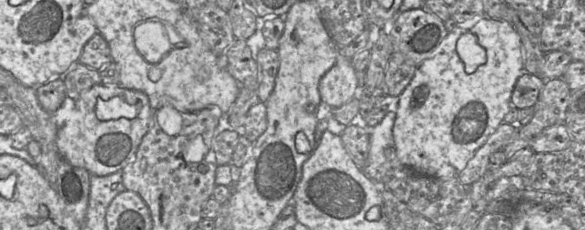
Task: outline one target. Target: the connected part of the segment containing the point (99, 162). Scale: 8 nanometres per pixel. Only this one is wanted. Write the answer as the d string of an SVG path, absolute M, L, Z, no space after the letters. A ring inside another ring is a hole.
M97 84L81 92L65 124L59 128L59 155L90 174L107 176L121 172L135 157L143 137L153 126L153 110L146 97L120 85Z

